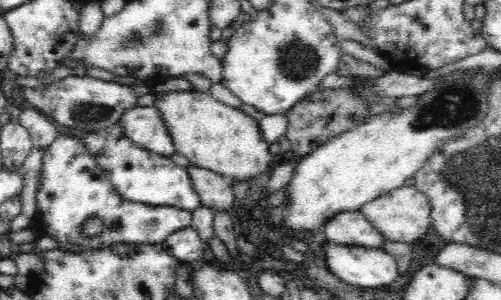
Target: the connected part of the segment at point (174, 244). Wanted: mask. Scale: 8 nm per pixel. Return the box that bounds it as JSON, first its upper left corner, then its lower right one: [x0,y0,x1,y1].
[164,226,206,264]

